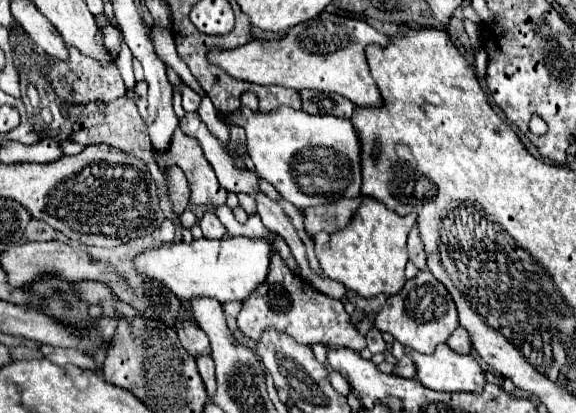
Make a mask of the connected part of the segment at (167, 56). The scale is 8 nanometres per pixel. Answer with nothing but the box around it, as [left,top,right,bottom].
[150,27,196,91]

